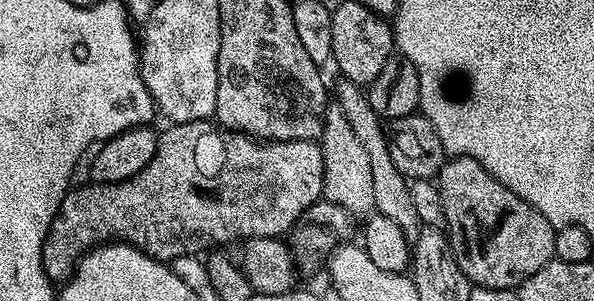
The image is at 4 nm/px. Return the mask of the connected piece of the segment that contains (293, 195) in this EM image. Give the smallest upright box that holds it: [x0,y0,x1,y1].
[42,120,324,283]

